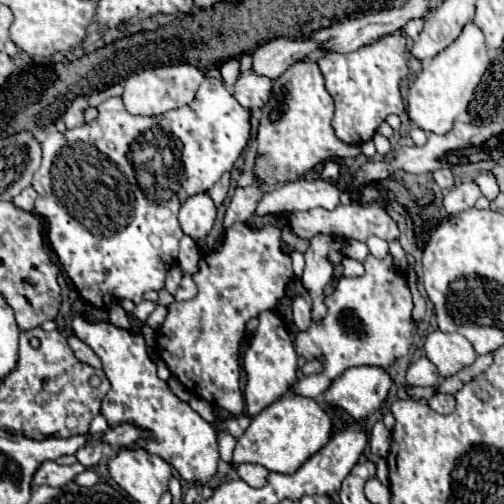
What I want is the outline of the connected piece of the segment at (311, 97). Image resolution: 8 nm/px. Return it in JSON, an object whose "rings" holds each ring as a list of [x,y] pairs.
{"rings":[[[298,61],[284,75],[272,81],[270,101],[260,109],[260,135],[258,153],[264,157],[256,161],[252,173],[242,173],[238,187],[248,187],[254,181],[254,173],[266,185],[296,181],[304,177],[316,165],[330,159],[350,159],[360,155],[358,143],[344,143],[336,139],[332,131],[334,103],[324,87],[324,75],[316,61]]]}

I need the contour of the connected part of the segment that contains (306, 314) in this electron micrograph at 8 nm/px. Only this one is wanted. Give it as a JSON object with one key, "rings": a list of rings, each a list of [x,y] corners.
{"rings":[[[296,297],[292,309],[294,309],[294,323],[296,323],[296,327],[302,329],[302,331],[308,329],[308,325],[310,325],[310,307],[308,307],[308,301],[304,297]]]}

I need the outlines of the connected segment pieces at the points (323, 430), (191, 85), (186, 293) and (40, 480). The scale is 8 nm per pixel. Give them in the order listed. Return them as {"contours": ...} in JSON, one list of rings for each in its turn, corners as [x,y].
{"contours":[[[[284,395],[272,405],[268,405],[262,413],[252,417],[250,427],[244,431],[244,435],[236,443],[232,465],[258,463],[274,473],[294,473],[310,455],[320,451],[330,439],[332,439],[332,417],[328,415],[328,411],[324,411],[320,403],[316,403],[314,399],[302,397],[302,395]]],[[[194,65],[148,68],[146,71],[130,74],[124,83],[122,99],[132,115],[160,115],[190,103],[202,81],[204,81],[204,73]]],[[[184,275],[184,279],[182,279],[182,283],[180,283],[178,291],[174,293],[174,299],[176,299],[176,301],[188,301],[188,299],[194,299],[194,297],[196,297],[196,293],[198,293],[196,283],[192,281],[192,277],[190,277],[190,275]]],[[[44,461],[36,475],[32,477],[32,485],[50,485],[50,487],[62,487],[68,485],[78,473],[82,473],[86,467],[80,463],[74,465],[56,465],[54,461]]]]}

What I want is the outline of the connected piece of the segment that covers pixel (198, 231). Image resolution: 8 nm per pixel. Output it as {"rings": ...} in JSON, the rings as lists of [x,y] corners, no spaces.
{"rings":[[[208,193],[188,197],[180,207],[178,215],[182,231],[190,235],[194,241],[200,241],[210,233],[214,219],[216,219],[216,205],[212,203]]]}

